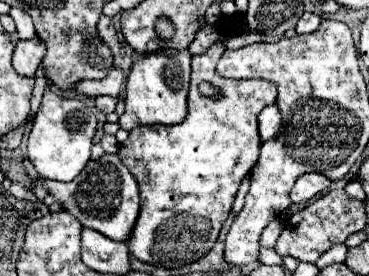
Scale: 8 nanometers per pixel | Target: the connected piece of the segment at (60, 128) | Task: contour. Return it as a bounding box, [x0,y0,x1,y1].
[27,88,97,182]

